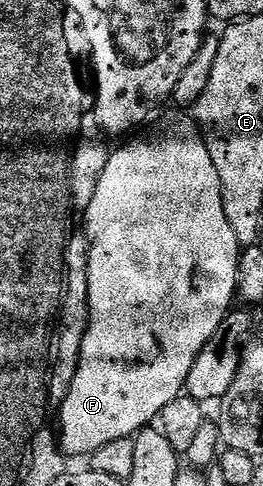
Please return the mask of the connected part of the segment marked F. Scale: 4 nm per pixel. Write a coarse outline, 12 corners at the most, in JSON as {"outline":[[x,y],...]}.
{"outline":[[195,117],[109,153],[84,214],[68,456],[181,397],[242,247]]}

